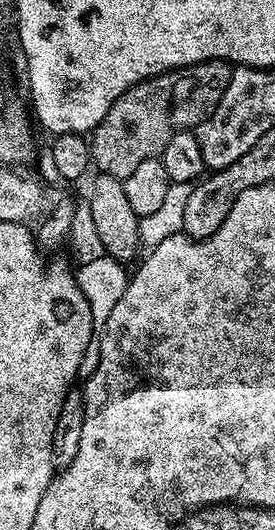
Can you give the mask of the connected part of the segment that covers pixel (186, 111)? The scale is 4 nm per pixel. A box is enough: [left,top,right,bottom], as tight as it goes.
[90,61,232,181]

